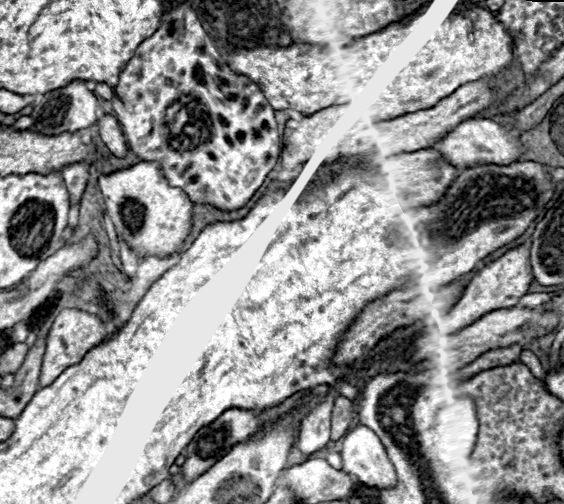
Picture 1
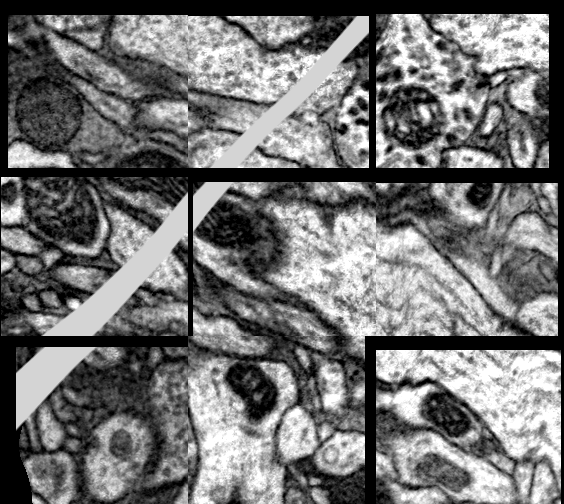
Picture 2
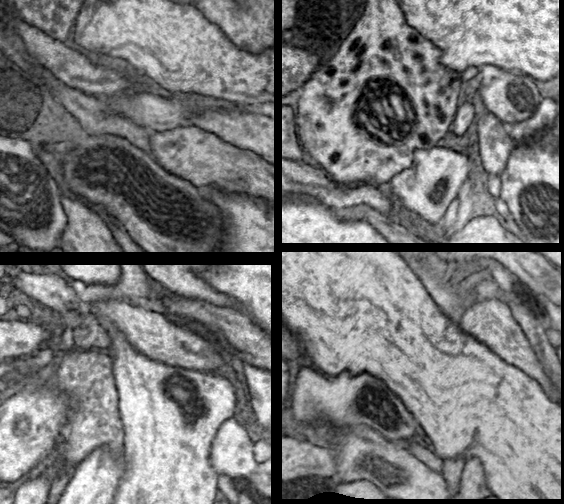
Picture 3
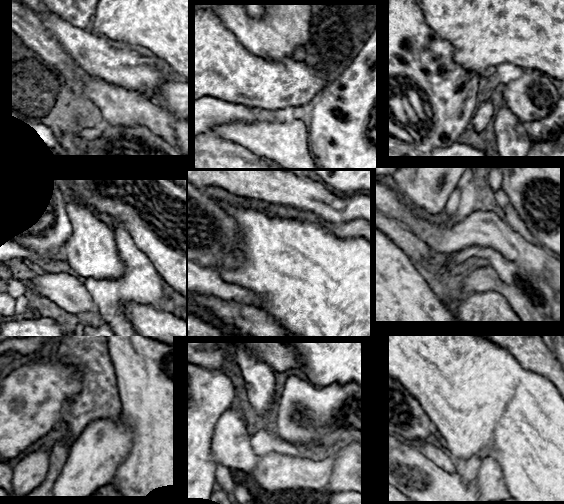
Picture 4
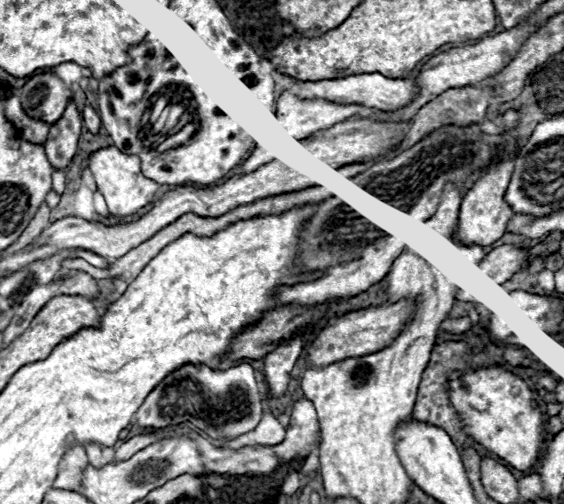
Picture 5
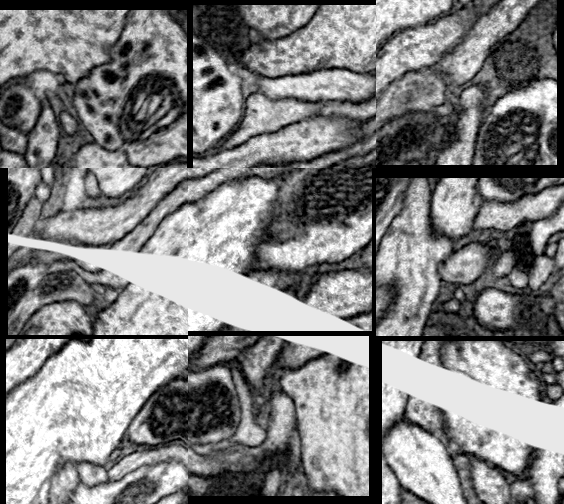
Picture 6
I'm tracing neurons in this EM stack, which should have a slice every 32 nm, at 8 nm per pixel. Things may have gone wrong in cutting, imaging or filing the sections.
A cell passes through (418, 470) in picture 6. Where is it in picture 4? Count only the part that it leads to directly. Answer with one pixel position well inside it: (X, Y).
(93, 459)

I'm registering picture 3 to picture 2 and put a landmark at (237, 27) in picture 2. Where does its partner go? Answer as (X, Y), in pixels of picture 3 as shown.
(215, 26)

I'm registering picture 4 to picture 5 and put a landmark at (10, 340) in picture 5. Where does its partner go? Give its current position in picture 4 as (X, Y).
(560, 354)

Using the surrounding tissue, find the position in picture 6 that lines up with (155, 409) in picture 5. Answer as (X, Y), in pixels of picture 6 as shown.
(146, 427)

